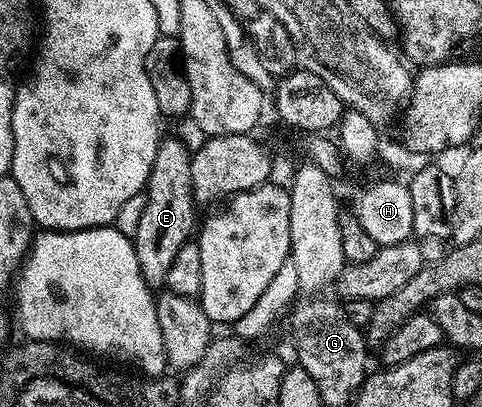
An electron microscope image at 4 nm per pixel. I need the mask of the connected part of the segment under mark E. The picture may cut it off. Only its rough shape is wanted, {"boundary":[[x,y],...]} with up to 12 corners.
{"boundary":[[159,140],[132,240],[146,284],[165,286],[196,229],[190,155]]}

